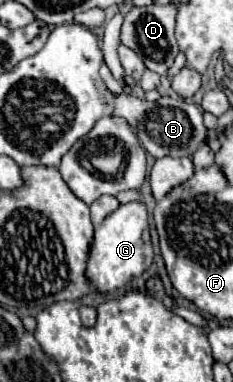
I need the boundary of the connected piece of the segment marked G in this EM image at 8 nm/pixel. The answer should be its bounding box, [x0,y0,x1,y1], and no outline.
[86,203,152,293]

